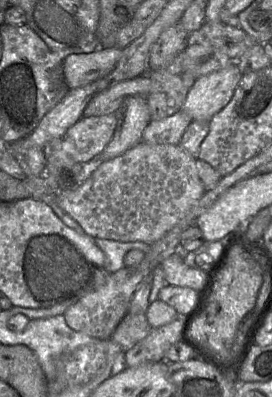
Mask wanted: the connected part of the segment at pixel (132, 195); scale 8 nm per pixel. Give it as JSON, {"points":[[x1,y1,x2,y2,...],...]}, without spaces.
{"points":[[140,142,123,155,102,162,82,185,56,194,55,201,92,238,153,244,205,193,196,162,179,144]]}

